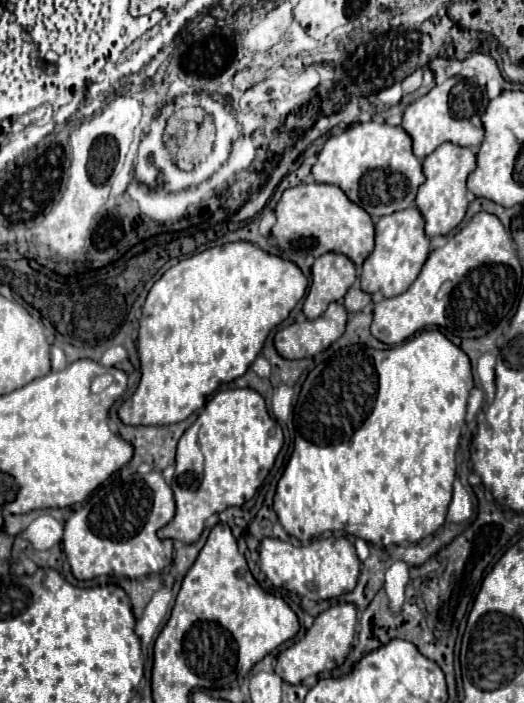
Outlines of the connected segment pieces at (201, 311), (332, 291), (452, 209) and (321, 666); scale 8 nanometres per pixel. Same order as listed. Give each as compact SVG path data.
M248 241L211 246L202 253L178 261L152 285L142 305L138 327L142 377L136 393L118 409L122 423L172 425L198 411L204 401L220 387L220 383L230 383L246 373L246 369L262 351L268 333L278 327L294 309L294 305L304 297L306 285L308 281L296 263L268 255Z
M324 253L312 265L312 285L306 295L302 313L306 319L320 317L328 303L340 301L356 281L354 263L340 253Z
M442 143L436 151L432 151L424 161L424 177L426 181L418 187L416 207L420 209L426 221L426 235L448 235L452 229L460 225L466 215L468 199L466 199L466 179L468 173L476 167L476 155L468 147L460 147L454 143Z
M350 603L332 605L330 609L322 611L314 619L314 625L306 631L306 635L300 641L296 641L294 645L290 645L288 649L284 649L278 655L276 673L284 681L296 685L296 683L300 683L302 679L306 679L310 675L318 675L326 669L334 669L336 663L340 665L344 661L348 649L352 647L354 633L356 633L356 609L354 609L354 605L350 605Z

